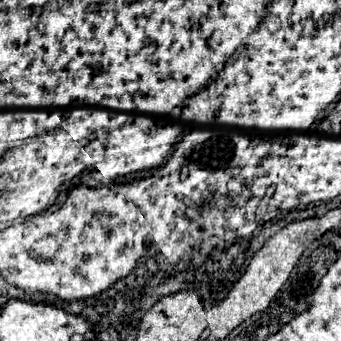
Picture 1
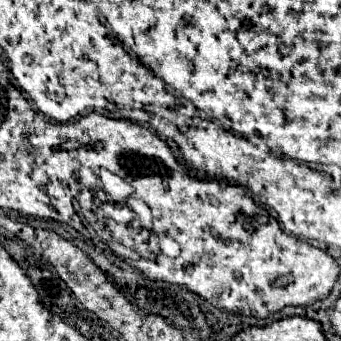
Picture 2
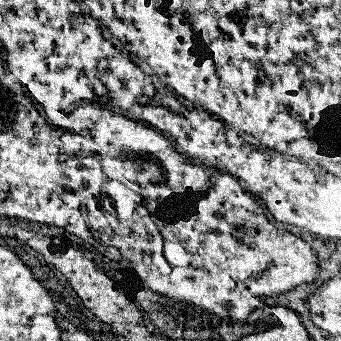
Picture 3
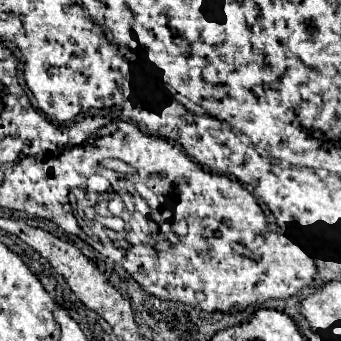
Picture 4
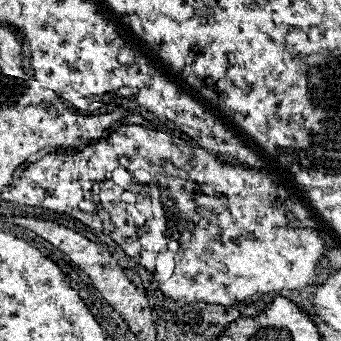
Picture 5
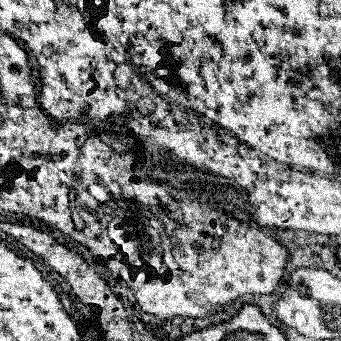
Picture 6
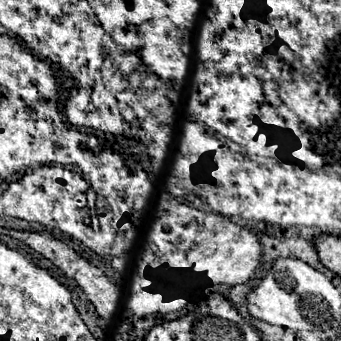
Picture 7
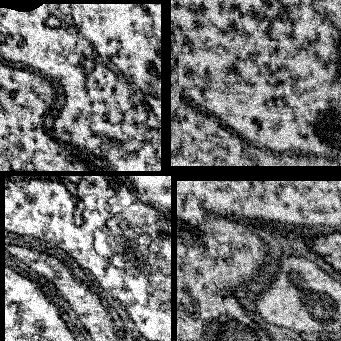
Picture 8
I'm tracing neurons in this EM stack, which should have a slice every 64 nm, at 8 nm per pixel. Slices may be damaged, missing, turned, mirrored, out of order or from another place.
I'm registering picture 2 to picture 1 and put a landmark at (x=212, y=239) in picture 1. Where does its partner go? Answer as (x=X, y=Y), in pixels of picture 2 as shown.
(x=136, y=248)

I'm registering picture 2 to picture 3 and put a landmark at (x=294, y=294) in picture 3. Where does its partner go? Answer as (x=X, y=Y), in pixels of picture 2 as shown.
(x=303, y=302)

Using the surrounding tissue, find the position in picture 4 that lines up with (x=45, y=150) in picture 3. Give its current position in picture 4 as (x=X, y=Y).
(x=36, y=142)

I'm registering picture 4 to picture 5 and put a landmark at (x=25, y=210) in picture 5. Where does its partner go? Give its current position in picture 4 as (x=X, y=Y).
(x=5, y=214)

